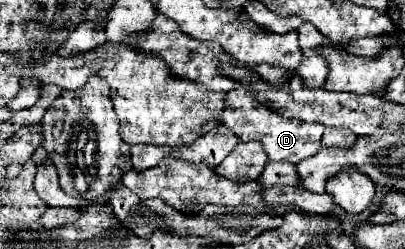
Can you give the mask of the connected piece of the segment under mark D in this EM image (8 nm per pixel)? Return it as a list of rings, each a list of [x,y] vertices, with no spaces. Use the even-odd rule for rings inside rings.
[[[245,91],[241,101],[229,101],[229,105],[223,111],[223,125],[229,127],[231,131],[235,131],[235,135],[239,139],[243,139],[243,141],[257,139],[257,141],[263,143],[263,147],[267,151],[267,157],[271,161],[289,161],[293,165],[297,165],[299,161],[315,155],[321,149],[321,137],[323,137],[323,131],[325,131],[323,125],[303,123],[299,119],[283,119],[281,115],[267,109],[265,105],[255,107],[253,101],[257,101],[255,95]]]

